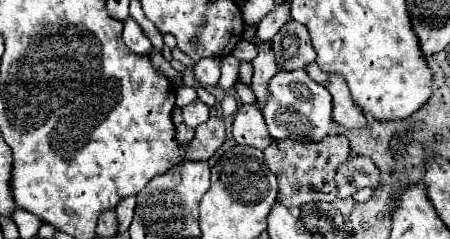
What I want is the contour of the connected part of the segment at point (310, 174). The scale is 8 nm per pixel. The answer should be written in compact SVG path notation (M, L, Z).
M328 135L320 143L296 143L292 139L276 141L262 151L268 167L278 177L278 201L286 207L300 207L310 201L336 201L338 185L334 181L337 168L350 157L348 139L342 135Z

